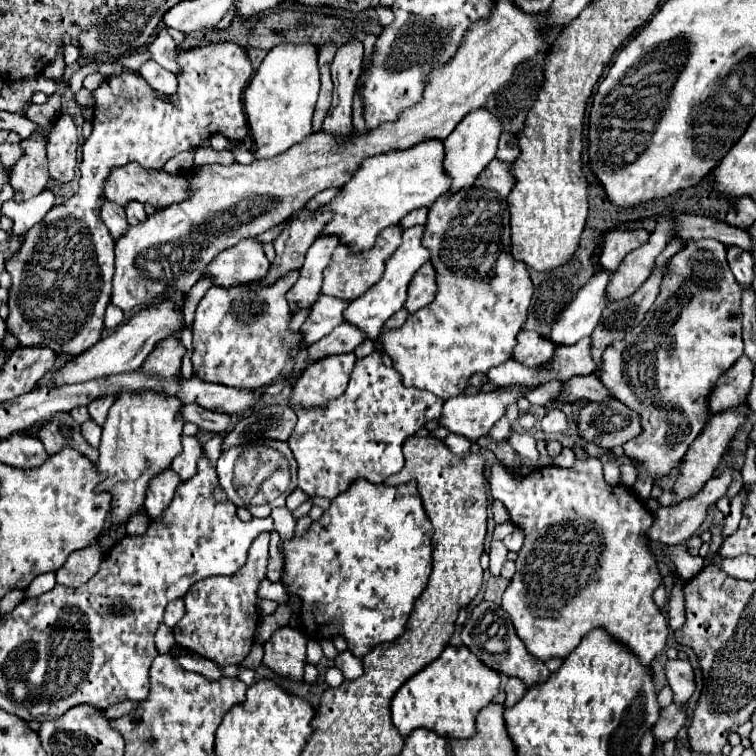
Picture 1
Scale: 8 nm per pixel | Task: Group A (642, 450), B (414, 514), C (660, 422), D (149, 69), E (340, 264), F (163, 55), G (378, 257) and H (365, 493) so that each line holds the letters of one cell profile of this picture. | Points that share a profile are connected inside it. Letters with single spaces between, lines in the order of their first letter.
A C
B H
D
E G
F

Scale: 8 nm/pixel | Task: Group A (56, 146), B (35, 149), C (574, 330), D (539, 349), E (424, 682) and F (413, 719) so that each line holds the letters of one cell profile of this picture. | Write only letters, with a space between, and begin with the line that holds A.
A
B
C
D
E F

